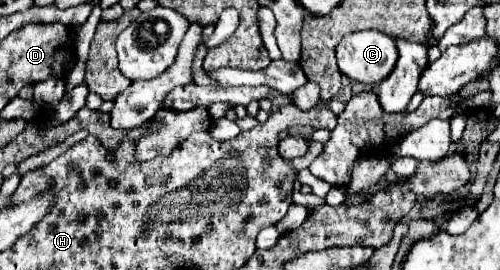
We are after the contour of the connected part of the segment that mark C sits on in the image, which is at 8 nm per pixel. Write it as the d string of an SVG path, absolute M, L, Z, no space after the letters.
M380 31L348 33L336 47L338 67L352 81L380 83L396 65L396 41Z

